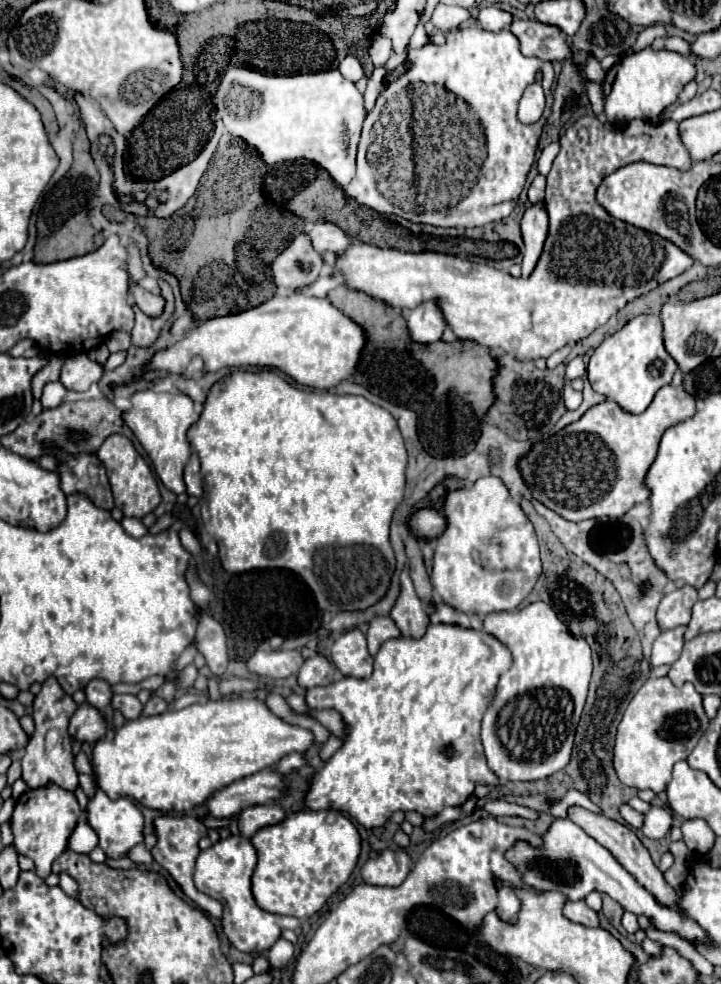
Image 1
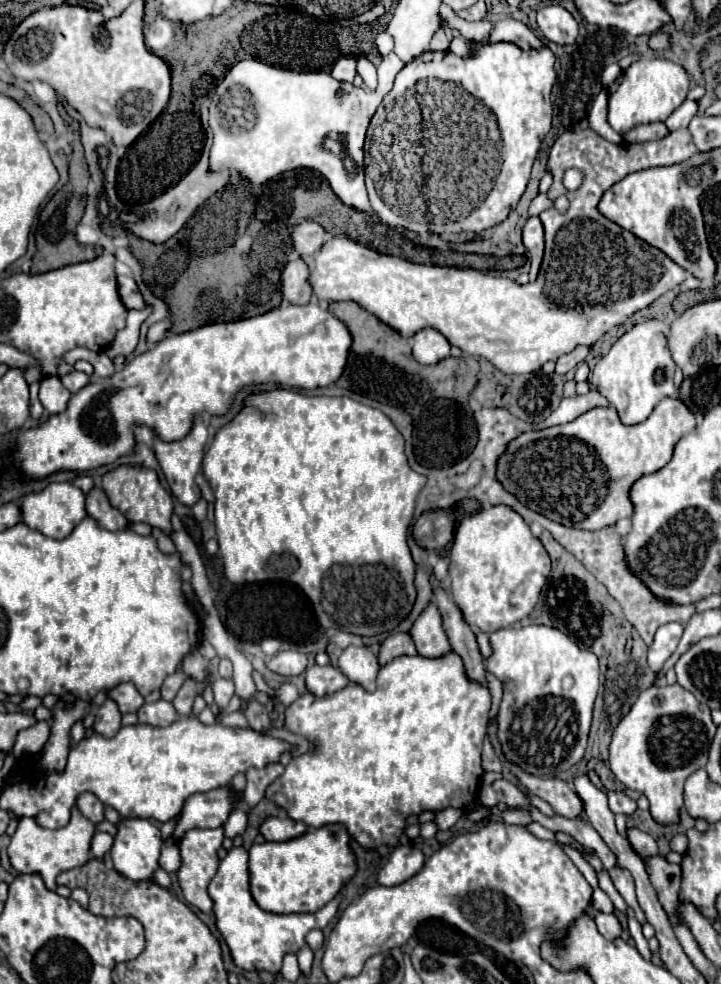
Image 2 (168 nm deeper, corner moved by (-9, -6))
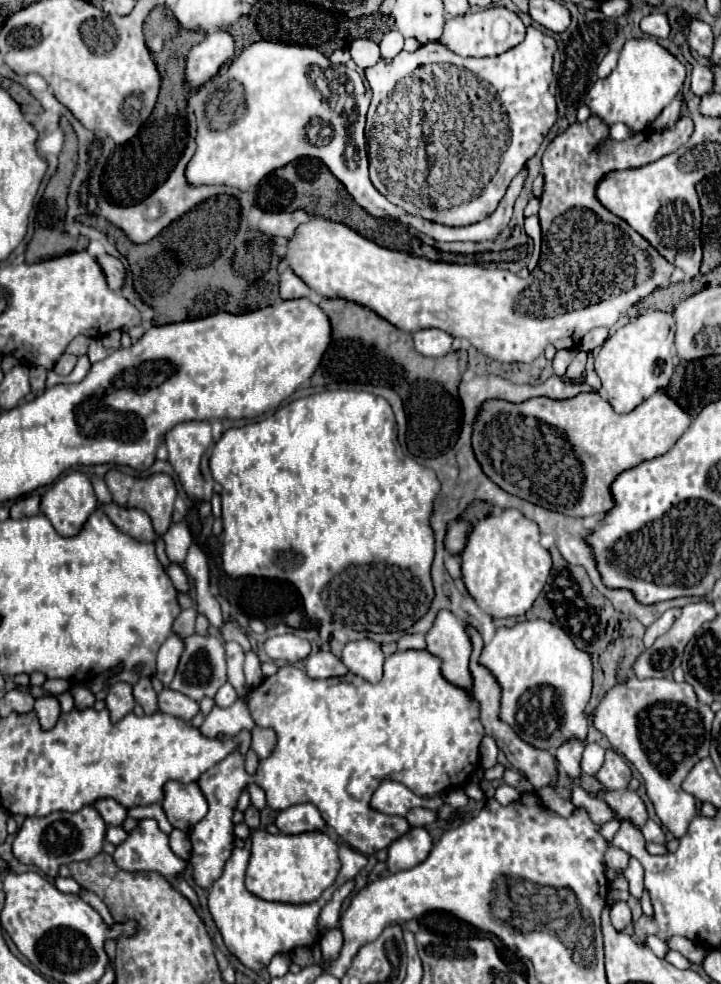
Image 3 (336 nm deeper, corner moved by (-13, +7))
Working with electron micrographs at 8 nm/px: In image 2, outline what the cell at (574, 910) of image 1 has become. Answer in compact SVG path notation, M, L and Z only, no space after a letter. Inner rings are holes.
M596 914L594 916L594 920L596 920L596 926L598 926L598 930L600 930L600 934L604 936L604 938L608 938L608 940L616 940L620 934L622 934L622 928L620 928L620 922L618 922L618 918L614 916L614 914Z

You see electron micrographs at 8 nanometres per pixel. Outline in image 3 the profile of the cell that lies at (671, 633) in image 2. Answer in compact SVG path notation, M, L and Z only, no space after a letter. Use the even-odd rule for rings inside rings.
M668 609L662 617L658 617L658 619L646 629L644 645L650 647L658 637L662 637L666 631L670 631L670 627L674 625L674 619L678 619L678 615L680 615L680 609Z

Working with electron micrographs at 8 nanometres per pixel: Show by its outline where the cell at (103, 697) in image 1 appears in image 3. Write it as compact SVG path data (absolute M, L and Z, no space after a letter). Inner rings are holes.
M142 677L138 683L134 683L134 699L136 703L144 709L146 715L152 715L158 711L158 705L156 705L156 691L152 689L152 683L150 679Z

